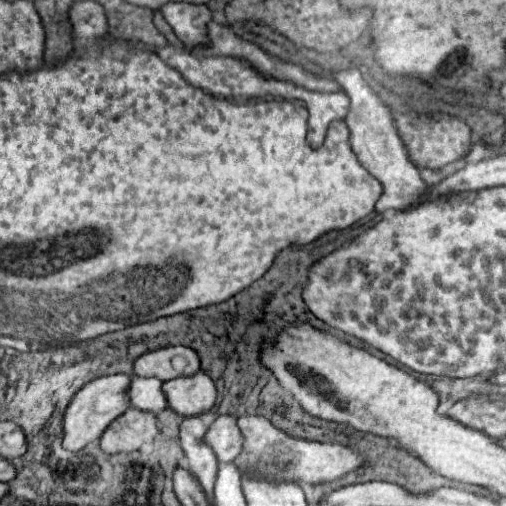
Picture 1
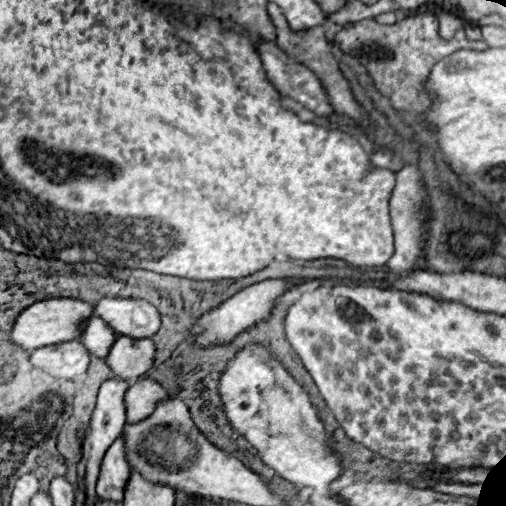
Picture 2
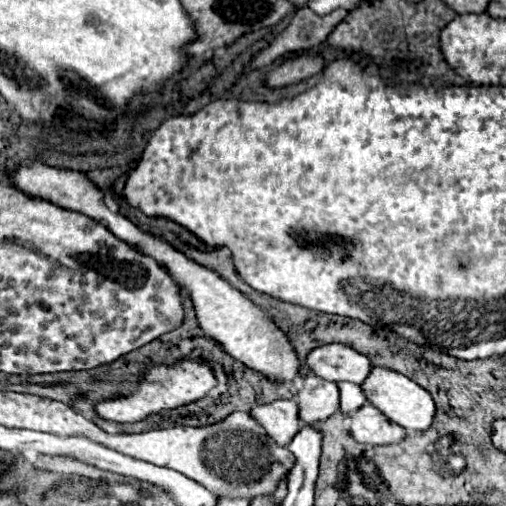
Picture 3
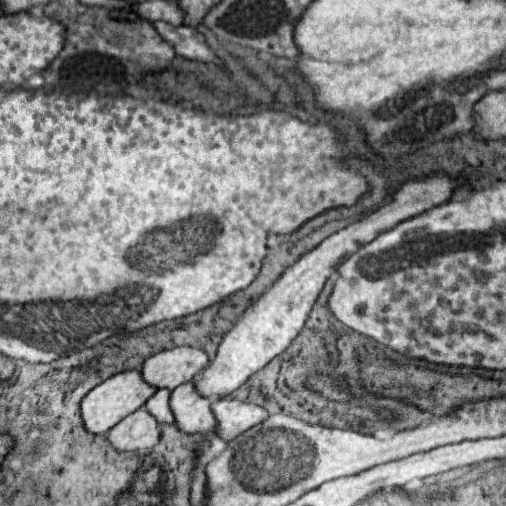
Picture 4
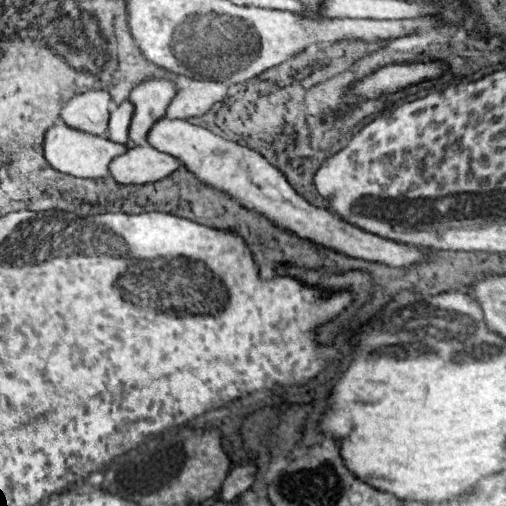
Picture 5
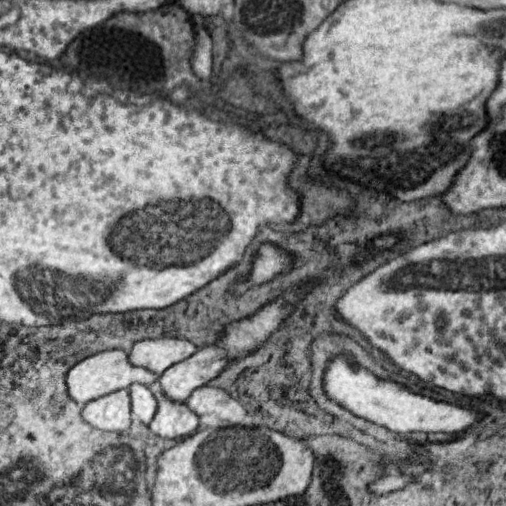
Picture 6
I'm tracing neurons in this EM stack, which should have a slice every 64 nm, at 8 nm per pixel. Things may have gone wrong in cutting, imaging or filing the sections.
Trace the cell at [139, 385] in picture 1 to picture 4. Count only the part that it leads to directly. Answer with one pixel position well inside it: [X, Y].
[159, 406]

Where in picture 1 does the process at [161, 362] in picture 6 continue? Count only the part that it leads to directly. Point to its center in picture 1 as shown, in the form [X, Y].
[166, 363]

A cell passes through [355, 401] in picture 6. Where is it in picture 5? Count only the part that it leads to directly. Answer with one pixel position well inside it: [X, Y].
[390, 78]

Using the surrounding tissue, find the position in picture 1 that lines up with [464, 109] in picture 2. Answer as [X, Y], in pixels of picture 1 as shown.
[376, 31]

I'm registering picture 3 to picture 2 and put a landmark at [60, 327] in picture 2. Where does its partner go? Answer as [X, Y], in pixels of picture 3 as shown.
[395, 401]

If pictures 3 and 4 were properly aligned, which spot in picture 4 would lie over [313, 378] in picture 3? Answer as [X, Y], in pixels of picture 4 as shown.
[197, 381]

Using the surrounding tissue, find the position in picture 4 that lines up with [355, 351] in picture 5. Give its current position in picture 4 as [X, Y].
[331, 133]

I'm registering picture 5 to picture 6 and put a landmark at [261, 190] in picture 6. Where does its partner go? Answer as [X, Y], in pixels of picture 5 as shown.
[263, 323]

